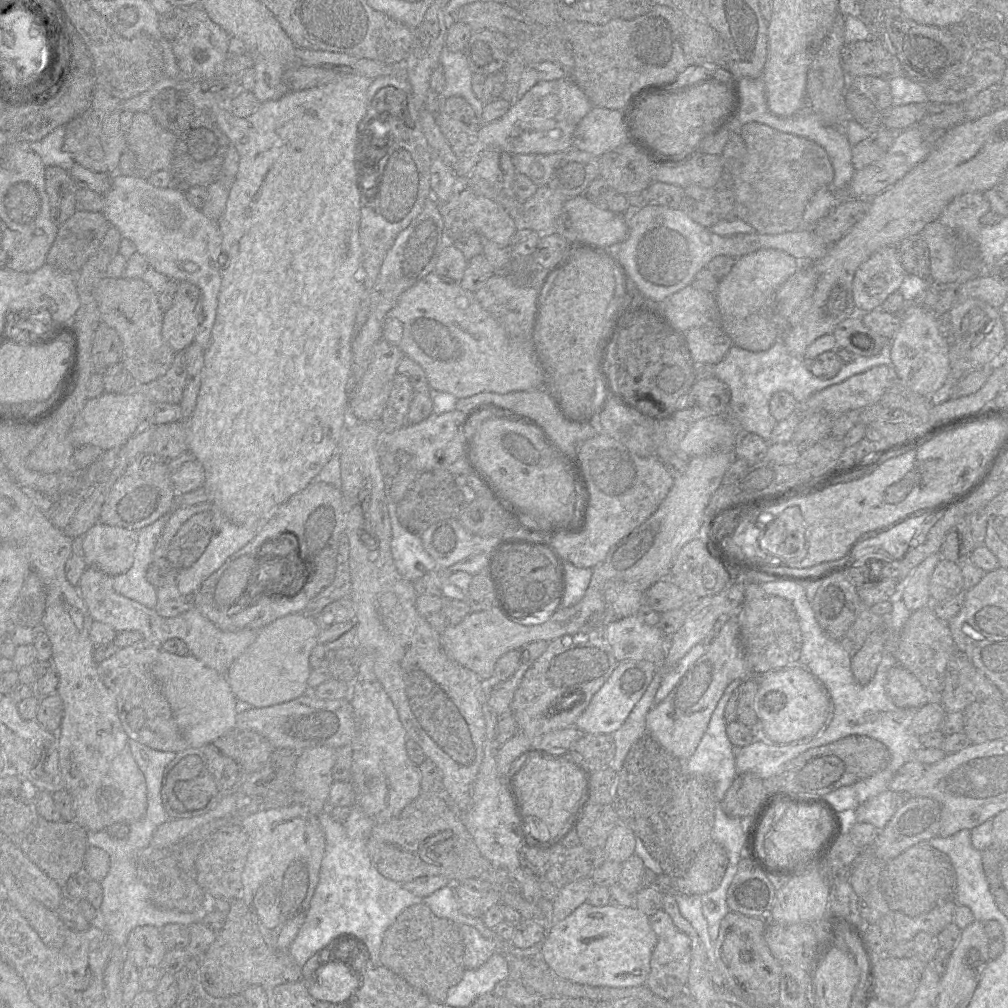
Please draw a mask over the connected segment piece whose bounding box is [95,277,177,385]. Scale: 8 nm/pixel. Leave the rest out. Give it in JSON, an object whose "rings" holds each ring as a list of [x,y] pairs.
{"rings":[[[102,277],[95,288],[101,322],[116,330],[122,342],[121,363],[138,385],[146,385],[164,375],[171,367],[175,353],[162,336],[164,312],[158,294],[141,278]]]}

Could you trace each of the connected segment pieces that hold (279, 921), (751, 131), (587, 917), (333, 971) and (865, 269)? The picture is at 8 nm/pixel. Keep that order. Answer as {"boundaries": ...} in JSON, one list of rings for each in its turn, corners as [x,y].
{"boundaries":[[[[301,804],[261,809],[237,820],[250,840],[250,851],[242,873],[242,899],[256,917],[265,942],[288,950],[295,939],[319,880],[325,852],[325,836],[318,816]]],[[[757,122],[742,125],[739,132],[746,144],[747,158],[739,173],[734,175],[737,219],[764,235],[805,227],[803,214],[810,199],[822,187],[831,186],[834,179],[826,150],[812,140]]],[[[586,901],[565,919],[551,925],[543,940],[541,957],[559,977],[578,984],[593,987],[635,987],[645,985],[656,942],[657,937],[650,926],[649,916],[634,905],[594,906]]],[[[330,962],[321,964],[310,978],[303,981],[306,983],[309,993],[315,999],[329,1004],[346,1003],[358,988],[358,981],[348,972],[345,966]]],[[[898,246],[874,252],[854,274],[852,291],[857,311],[866,313],[880,308],[889,295],[899,291],[905,276]]]]}

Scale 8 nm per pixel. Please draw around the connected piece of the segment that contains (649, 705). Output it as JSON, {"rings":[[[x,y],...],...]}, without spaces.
{"rings":[[[658,670],[654,675],[644,695],[635,705],[623,725],[613,733],[615,756],[609,767],[619,772],[624,759],[632,745],[647,734],[646,718],[655,705],[655,695],[665,677],[665,670]]]}

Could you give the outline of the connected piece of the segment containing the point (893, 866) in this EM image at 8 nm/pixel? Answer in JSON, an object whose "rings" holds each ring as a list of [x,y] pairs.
{"rings":[[[920,842],[885,863],[878,888],[890,912],[902,912],[915,917],[929,912],[948,899],[954,899],[956,873],[948,855],[927,842]]]}

